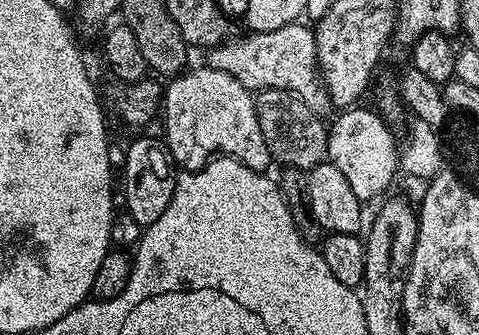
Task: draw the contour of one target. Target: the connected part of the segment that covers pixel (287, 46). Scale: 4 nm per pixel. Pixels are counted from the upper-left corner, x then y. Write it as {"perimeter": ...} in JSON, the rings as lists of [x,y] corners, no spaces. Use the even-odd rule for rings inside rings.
{"perimeter":[[[302,24],[285,25],[276,31],[263,33],[247,32],[246,37],[227,39],[209,50],[208,65],[216,71],[232,75],[233,79],[251,91],[283,89],[295,93],[304,107],[308,107],[308,111],[323,119],[329,118],[332,106],[326,84],[322,82],[322,72],[318,69],[314,30],[309,24]]]}

